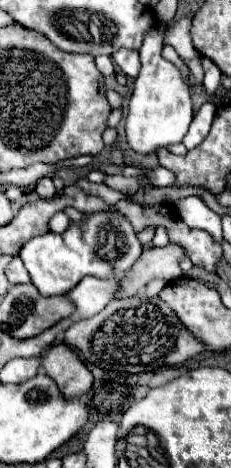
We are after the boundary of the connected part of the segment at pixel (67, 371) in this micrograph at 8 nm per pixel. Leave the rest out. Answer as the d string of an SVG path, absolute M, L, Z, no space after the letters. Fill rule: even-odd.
M54 344L42 358L42 366L66 398L82 396L92 386L92 372L78 358L76 350L66 344Z

